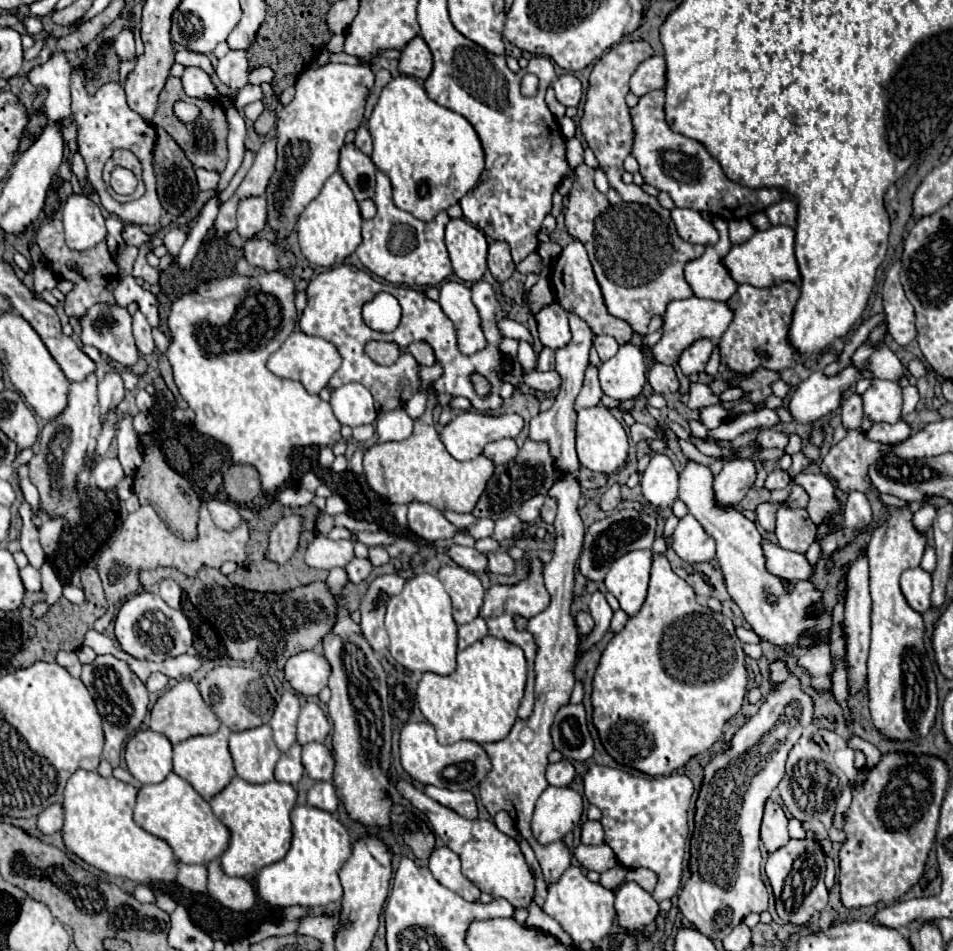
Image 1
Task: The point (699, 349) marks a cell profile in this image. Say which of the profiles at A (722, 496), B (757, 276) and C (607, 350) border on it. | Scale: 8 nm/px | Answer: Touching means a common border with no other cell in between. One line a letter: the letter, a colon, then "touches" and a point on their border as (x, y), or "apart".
A: apart
B: apart
C: apart

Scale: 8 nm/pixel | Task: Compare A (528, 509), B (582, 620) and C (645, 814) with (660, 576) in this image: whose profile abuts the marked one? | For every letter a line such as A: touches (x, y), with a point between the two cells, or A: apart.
A: apart
B: apart
C: touches (664, 775)

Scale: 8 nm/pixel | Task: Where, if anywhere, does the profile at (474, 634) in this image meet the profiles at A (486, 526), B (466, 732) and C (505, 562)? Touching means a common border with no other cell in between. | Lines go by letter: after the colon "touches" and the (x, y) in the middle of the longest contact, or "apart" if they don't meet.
A: apart
B: touches (472, 643)
C: apart

